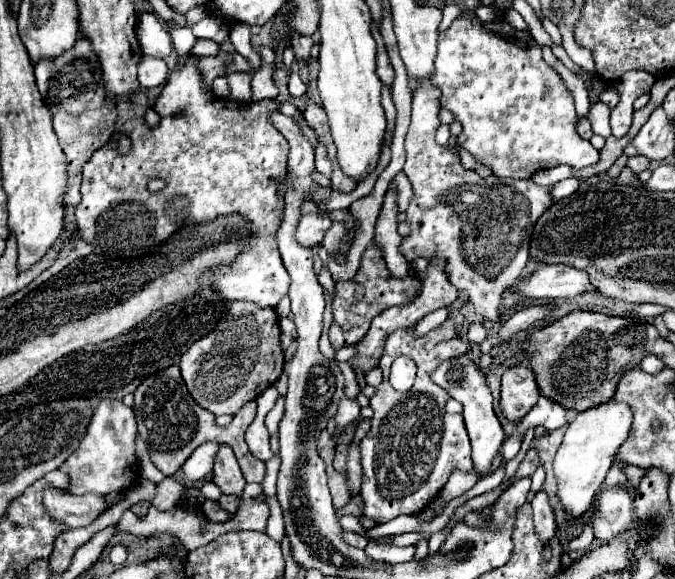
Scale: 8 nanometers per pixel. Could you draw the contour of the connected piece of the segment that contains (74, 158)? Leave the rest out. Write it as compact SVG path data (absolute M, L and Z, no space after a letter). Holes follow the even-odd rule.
M100 85L100 89L96 91L96 97L92 105L86 107L86 111L78 117L72 117L68 113L56 113L54 115L54 131L58 135L58 141L68 157L68 187L66 187L66 195L64 195L64 205L66 205L66 227L76 231L76 221L74 221L74 207L80 201L80 181L82 181L82 165L90 159L90 155L94 151L98 151L100 147L106 145L106 141L110 141L112 133L114 133L114 125L116 125L116 101L114 99L106 99L104 89ZM104 125L106 125L106 141L104 141Z

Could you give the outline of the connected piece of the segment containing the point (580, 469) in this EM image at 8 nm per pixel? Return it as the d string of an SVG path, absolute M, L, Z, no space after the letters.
M604 403L598 409L588 409L576 415L568 425L564 441L554 457L554 475L558 481L556 497L562 511L574 519L582 517L602 485L612 461L616 459L616 449L624 443L632 425L632 411L624 403Z

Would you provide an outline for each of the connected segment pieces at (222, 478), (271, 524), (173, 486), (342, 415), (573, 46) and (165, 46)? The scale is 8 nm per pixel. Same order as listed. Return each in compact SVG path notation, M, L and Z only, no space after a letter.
M220 445L218 453L216 453L214 473L216 473L214 475L214 483L222 489L222 493L232 493L232 495L240 497L246 481L242 477L240 465L238 465L230 445Z
M270 497L268 499L268 505L270 505L270 519L268 519L266 533L272 539L282 541L282 537L284 537L284 517L282 517L282 509L278 505L278 499L276 497Z
M165 477L156 487L156 495L150 499L150 503L158 509L158 511L170 511L178 505L178 501L186 495L190 487L186 487L177 483L171 477Z
M342 397L338 403L338 411L334 415L336 421L336 431L332 433L332 441L338 445L338 435L342 433L342 427L348 427L350 423L354 423L354 419L360 417L360 405L358 399L350 399L350 397Z
M559 25L558 28L562 36L562 47L566 49L568 57L570 57L576 65L580 65L584 71L588 71L590 75L594 75L596 79L600 79L598 73L594 71L594 59L592 59L592 53L590 53L588 49L580 47L580 45L575 42L573 31L571 29L565 25Z
M142 13L140 15L138 27L136 27L136 35L138 35L138 41L142 45L144 55L152 55L152 57L164 59L164 57L170 55L170 51L174 47L164 21L160 21L152 13Z

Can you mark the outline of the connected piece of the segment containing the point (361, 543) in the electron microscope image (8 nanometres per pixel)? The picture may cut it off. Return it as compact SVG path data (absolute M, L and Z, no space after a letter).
M343 531L342 534L346 543L353 547L365 549L366 545L369 542L369 540L365 538L364 536L353 533L353 532Z

